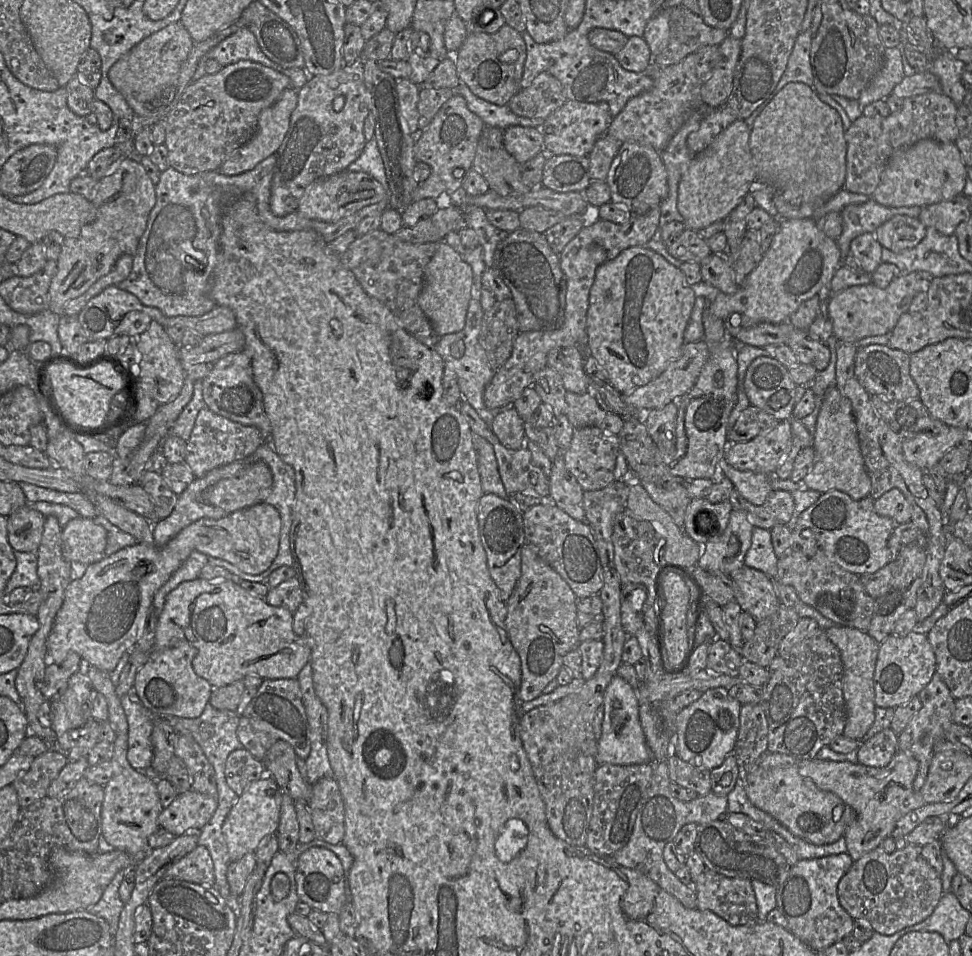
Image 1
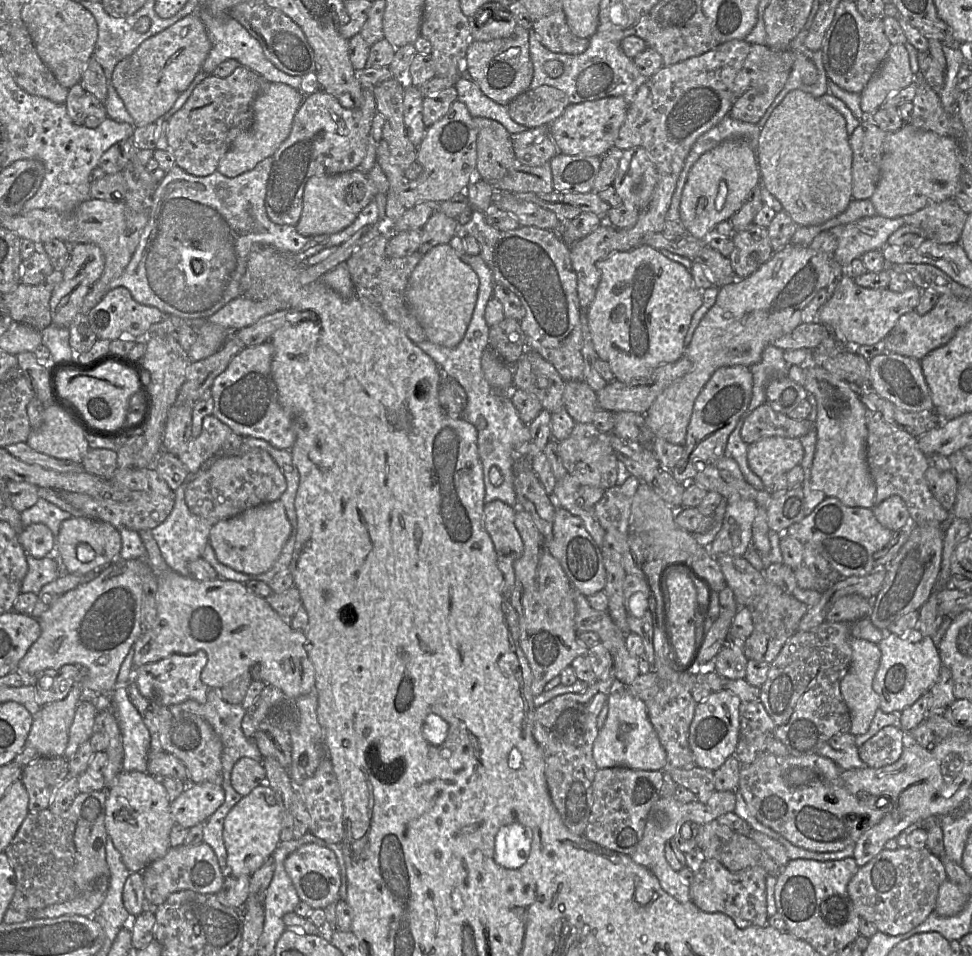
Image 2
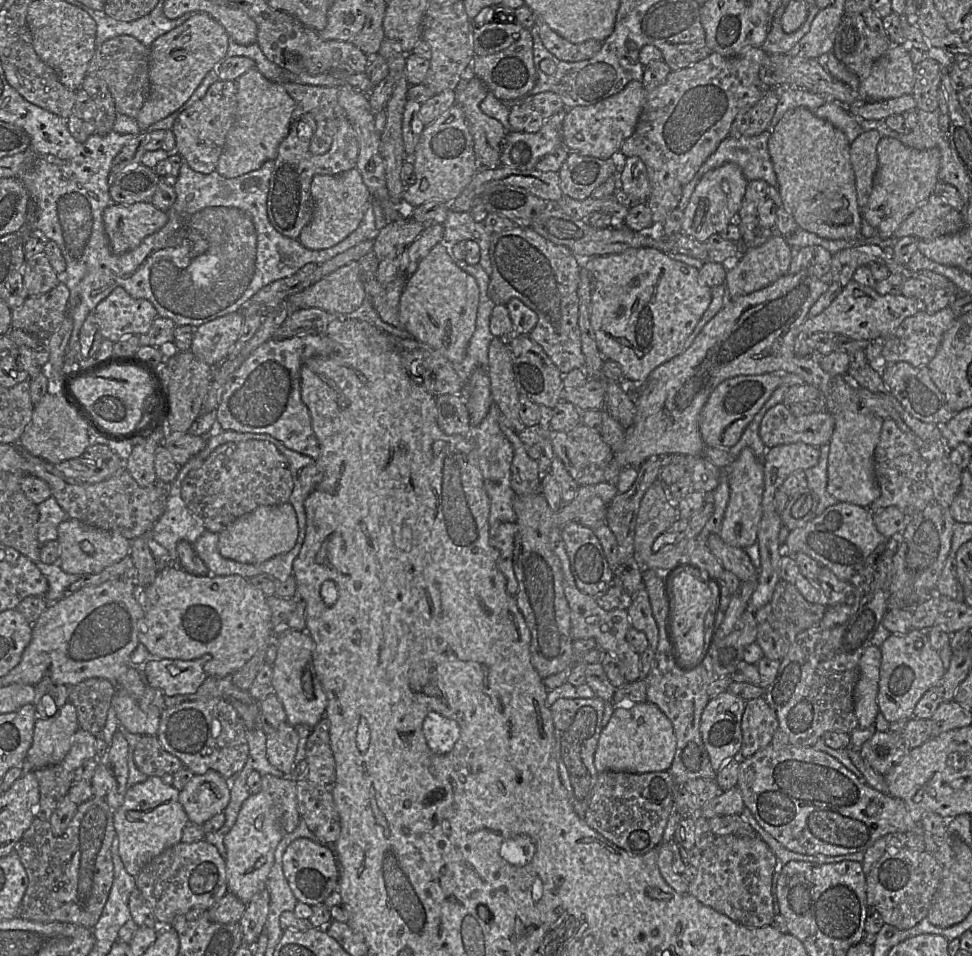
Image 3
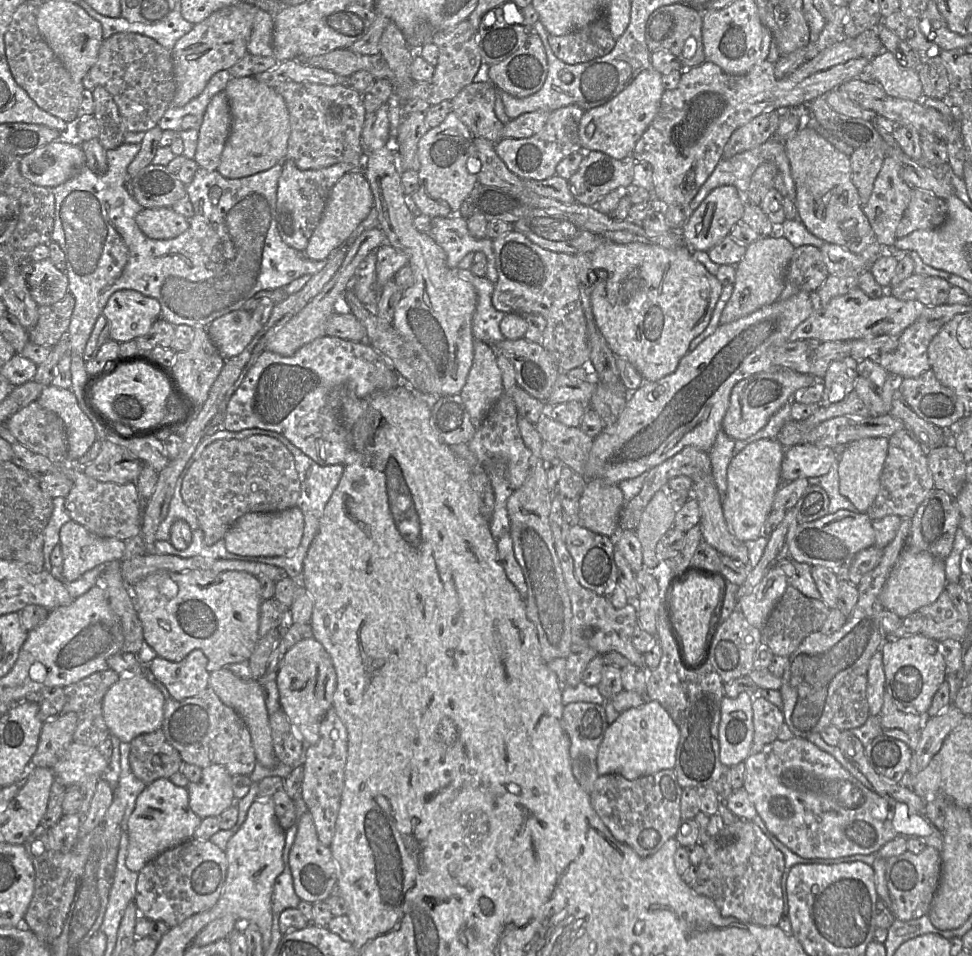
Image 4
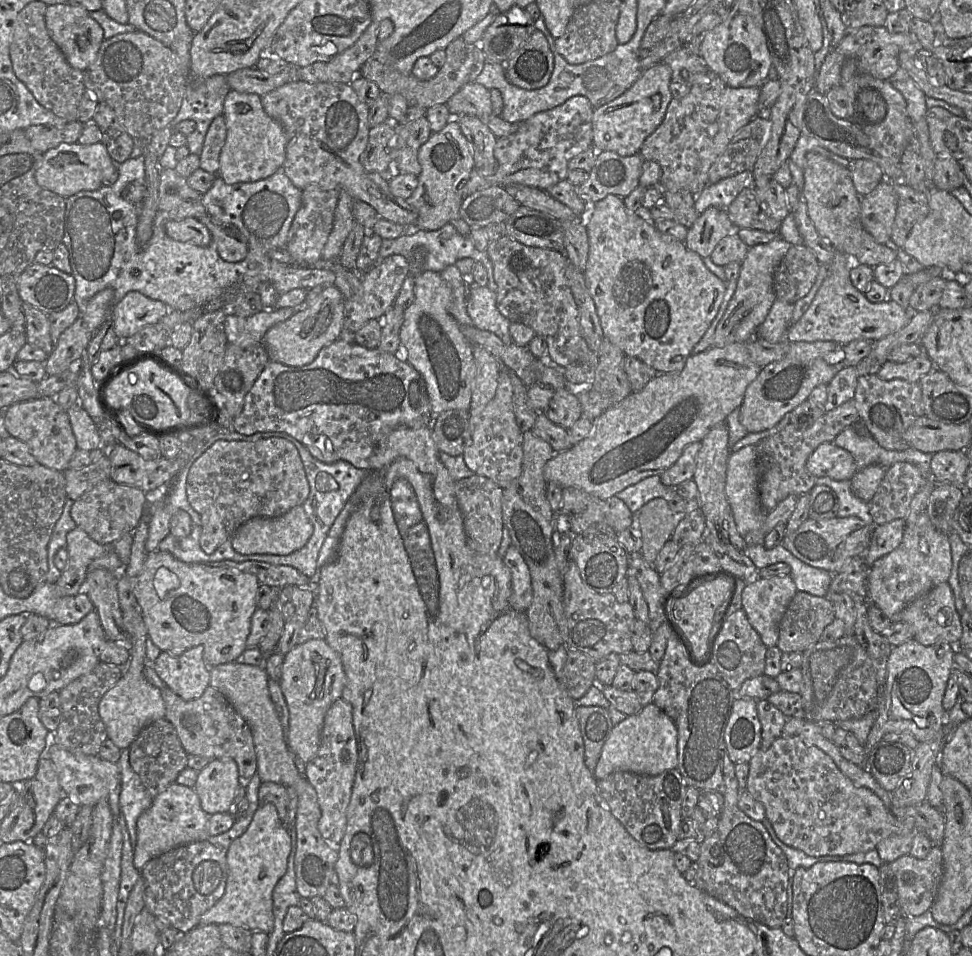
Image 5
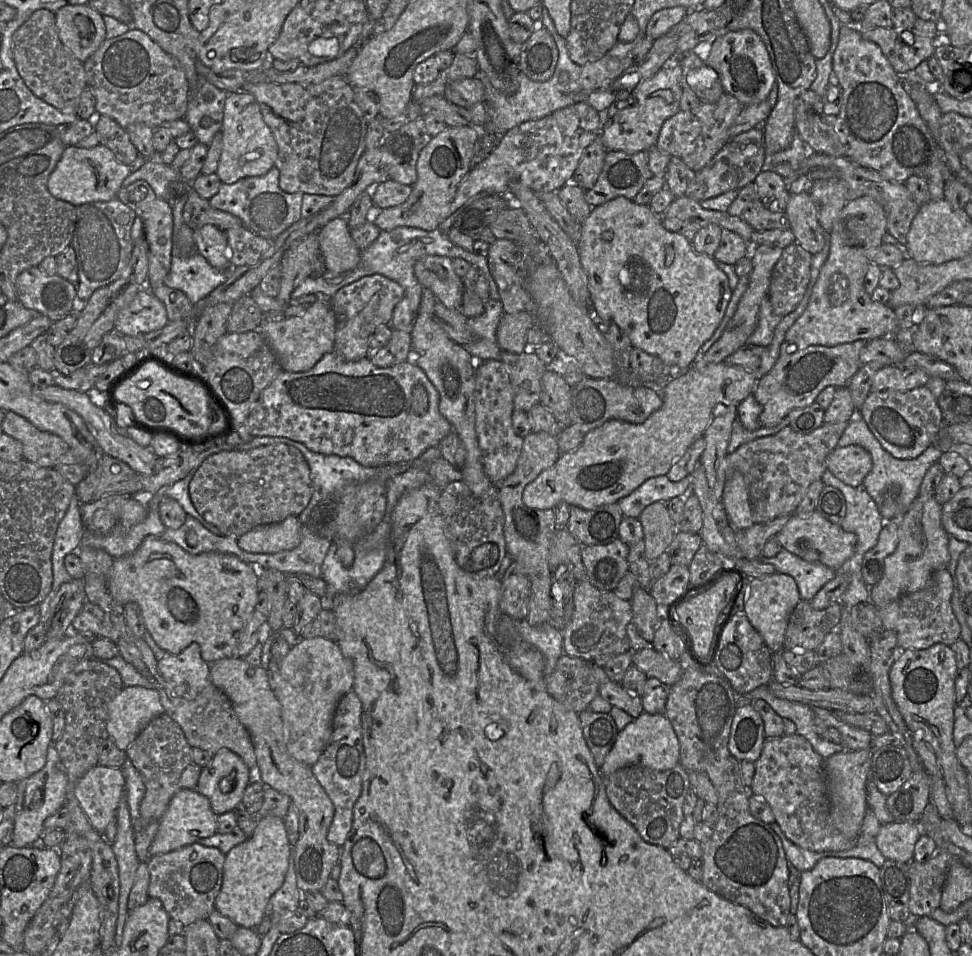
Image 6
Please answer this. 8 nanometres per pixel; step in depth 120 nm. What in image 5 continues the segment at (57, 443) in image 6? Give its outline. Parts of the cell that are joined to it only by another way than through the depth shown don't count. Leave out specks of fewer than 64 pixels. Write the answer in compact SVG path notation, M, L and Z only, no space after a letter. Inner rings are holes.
M42 397L12 404L3 411L4 424L10 436L23 441L38 464L56 471L68 469L75 450L76 440L67 412L51 397Z

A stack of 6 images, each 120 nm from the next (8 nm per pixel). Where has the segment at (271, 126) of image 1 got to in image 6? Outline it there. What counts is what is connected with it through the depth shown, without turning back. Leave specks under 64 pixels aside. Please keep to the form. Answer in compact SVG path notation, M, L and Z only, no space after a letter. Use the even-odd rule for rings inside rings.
M246 91L228 94L221 133L223 149L216 171L221 183L230 185L241 179L265 176L275 166L278 145L252 94Z

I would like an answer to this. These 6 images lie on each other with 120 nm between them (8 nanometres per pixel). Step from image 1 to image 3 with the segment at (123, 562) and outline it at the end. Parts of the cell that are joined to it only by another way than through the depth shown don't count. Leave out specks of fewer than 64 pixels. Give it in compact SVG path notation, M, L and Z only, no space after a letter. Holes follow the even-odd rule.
M290 502L260 506L237 518L218 533L218 550L226 559L257 565L289 552L296 544L298 533L297 515ZM108 580L95 586L86 586L76 592L67 593L60 600L50 603L39 618L32 624L32 638L25 650L23 651L20 662L12 668L6 675L1 677L2 686L10 684L28 684L35 686L42 678L49 677L53 681L66 686L76 685L89 678L103 678L112 682L118 687L118 680L124 674L130 663L130 655L139 643L138 634L141 622L144 617L144 610L140 604L139 589L131 582L123 580Z

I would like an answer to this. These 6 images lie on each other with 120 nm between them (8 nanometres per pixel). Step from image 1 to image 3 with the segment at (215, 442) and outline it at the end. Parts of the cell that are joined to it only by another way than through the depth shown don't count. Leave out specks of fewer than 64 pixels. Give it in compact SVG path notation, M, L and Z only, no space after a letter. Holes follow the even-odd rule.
M168 432L163 445L174 461L181 467L206 445L208 435L195 435L190 432Z

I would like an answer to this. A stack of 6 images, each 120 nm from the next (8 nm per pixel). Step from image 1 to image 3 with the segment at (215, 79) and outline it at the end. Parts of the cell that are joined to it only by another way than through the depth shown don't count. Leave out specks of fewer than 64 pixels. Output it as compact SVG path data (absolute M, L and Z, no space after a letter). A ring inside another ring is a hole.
M235 81L213 83L205 96L183 111L172 126L175 137L175 151L191 169L202 174L216 171L226 136L233 125L237 109L237 88Z

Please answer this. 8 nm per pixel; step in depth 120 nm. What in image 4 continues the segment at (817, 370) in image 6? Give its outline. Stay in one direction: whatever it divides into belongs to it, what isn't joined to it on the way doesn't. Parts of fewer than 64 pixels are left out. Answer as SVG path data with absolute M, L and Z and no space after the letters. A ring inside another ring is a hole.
M777 369L754 374L739 381L732 388L729 407L723 418L722 430L735 441L745 440L764 428L770 418L786 403L792 401L793 394L811 386L817 379L789 369Z

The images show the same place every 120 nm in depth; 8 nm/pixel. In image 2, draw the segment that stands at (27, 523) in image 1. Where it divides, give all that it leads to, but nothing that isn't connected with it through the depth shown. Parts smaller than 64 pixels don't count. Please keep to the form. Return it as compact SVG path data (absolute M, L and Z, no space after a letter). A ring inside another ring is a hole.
M34 523L24 527L18 533L18 541L26 555L34 558L44 558L55 552L55 536L42 523Z

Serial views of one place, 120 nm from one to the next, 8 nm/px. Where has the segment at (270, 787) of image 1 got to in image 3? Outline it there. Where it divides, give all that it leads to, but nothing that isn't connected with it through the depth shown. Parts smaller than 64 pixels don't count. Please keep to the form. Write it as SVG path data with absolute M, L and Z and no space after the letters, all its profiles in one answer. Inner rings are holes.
M260 791L251 794L242 804L237 820L224 838L226 848L226 879L228 892L247 904L266 888L275 860L275 850L283 837L272 797Z

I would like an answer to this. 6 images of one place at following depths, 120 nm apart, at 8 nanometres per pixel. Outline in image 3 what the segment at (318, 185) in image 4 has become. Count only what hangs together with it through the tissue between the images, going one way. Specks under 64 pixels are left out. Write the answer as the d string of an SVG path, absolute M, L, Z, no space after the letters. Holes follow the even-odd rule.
M309 113L292 123L288 135L281 141L274 169L270 177L267 197L267 215L271 225L283 236L297 239L302 229L310 222L314 202L310 193L312 178L316 175L336 176L356 168L359 146L355 130L347 117L334 134L330 149L322 155L310 152L311 139L317 129L316 121Z

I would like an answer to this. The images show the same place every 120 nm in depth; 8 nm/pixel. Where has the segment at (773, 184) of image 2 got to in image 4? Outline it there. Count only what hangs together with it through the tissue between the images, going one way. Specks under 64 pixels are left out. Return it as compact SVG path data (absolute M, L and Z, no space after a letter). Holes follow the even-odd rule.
M803 126L784 141L796 187L797 218L807 230L825 242L875 260L885 252L863 212L858 190L852 181L850 157L836 149L813 128Z

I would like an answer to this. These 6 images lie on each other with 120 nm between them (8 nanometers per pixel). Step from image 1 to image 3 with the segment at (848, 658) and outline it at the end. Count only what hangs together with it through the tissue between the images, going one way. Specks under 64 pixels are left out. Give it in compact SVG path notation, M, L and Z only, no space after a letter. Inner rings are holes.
M870 645L860 658L859 677L854 688L855 713L858 729L866 729L879 711L878 692L882 653L880 647Z

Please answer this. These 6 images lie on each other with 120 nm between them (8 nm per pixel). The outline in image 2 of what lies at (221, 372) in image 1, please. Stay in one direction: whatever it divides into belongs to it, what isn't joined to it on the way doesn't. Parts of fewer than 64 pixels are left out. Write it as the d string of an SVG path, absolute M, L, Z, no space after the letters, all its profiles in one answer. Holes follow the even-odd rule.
M270 341L241 350L210 388L214 402L212 415L240 436L263 439L277 449L290 450L296 440L296 431L290 415L278 401L271 373L272 357Z

